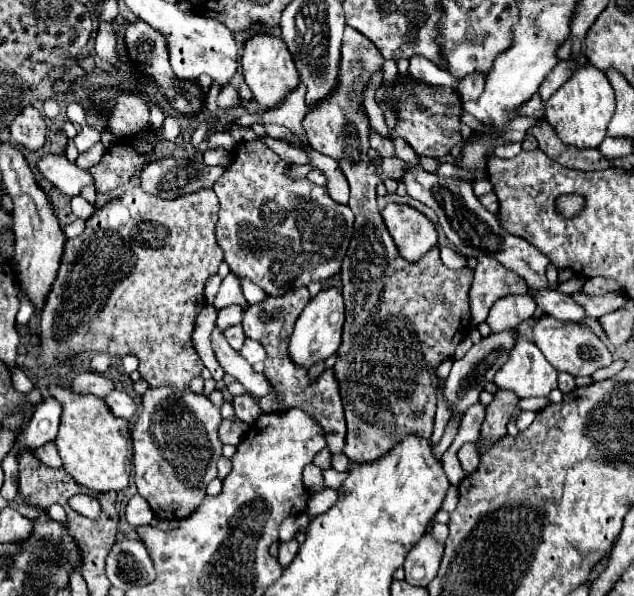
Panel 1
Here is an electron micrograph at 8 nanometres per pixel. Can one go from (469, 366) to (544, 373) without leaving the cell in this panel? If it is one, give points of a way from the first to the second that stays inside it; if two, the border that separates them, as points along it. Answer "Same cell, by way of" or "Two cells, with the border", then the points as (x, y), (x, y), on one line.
Two cells, with the border (494, 381), (495, 374), (500, 370), (500, 367), (503, 367), (503, 364), (508, 362), (508, 357), (512, 347), (515, 347), (516, 337), (519, 334)

